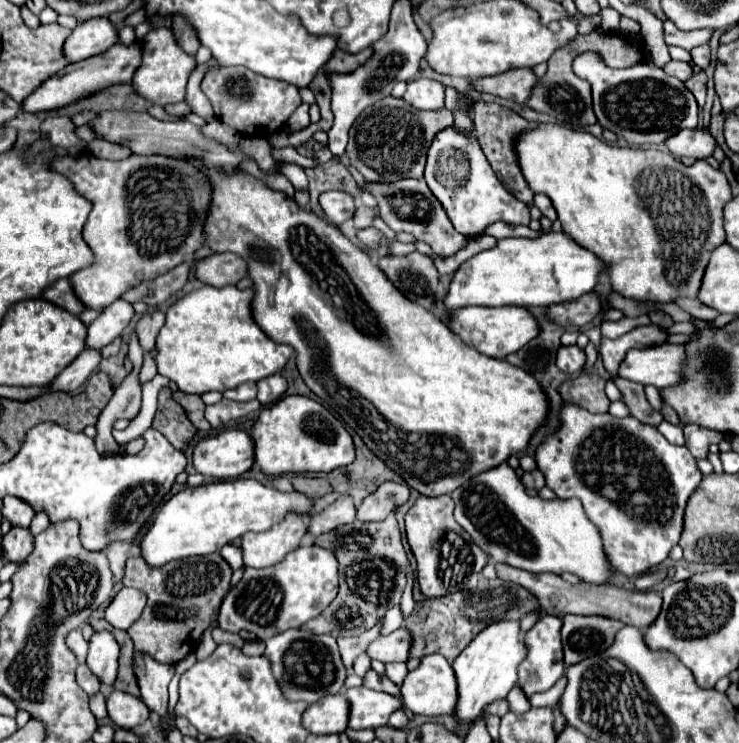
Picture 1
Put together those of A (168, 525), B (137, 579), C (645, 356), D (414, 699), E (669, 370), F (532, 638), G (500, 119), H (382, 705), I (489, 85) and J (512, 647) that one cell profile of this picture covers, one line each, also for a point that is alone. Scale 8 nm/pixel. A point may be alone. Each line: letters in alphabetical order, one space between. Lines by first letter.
A
B
C E
D
F
G
H
I
J

